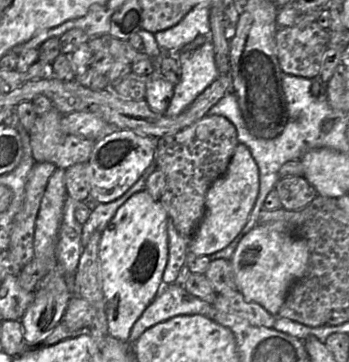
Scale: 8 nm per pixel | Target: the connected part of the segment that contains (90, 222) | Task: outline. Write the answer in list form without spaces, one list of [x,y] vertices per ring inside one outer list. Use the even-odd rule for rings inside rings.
[[[151,164],[146,169],[144,174],[138,179],[138,181],[132,185],[121,197],[112,202],[96,204],[96,207],[91,212],[89,219],[82,226],[82,249],[88,244],[91,236],[94,233],[102,233],[104,231],[119,207],[121,207],[135,193],[145,190],[145,184],[148,176],[156,169],[156,164]]]

